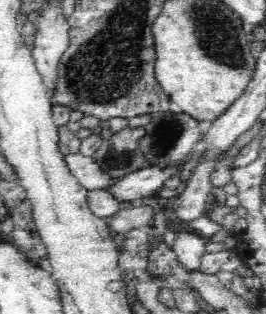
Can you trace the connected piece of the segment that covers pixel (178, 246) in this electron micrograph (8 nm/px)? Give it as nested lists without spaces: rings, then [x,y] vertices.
[[[184,229],[177,234],[171,248],[175,251],[177,260],[186,272],[200,273],[200,263],[206,253],[206,240],[197,234],[188,233]]]

